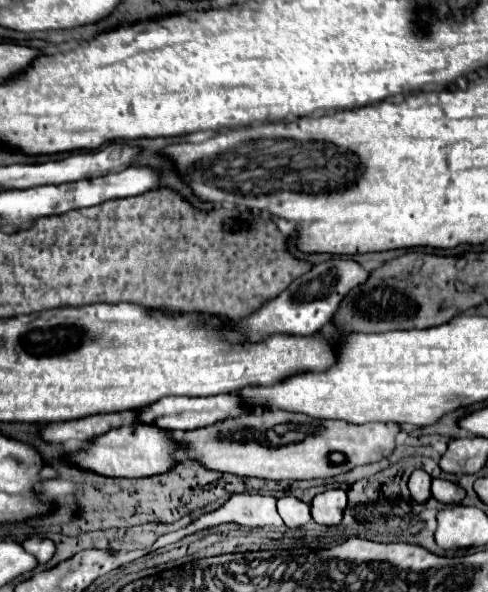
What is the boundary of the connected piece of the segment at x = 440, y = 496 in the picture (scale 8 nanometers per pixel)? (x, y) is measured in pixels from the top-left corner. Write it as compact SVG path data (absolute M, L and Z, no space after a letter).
M432 479L432 497L444 505L460 505L466 497L466 491L446 479Z

